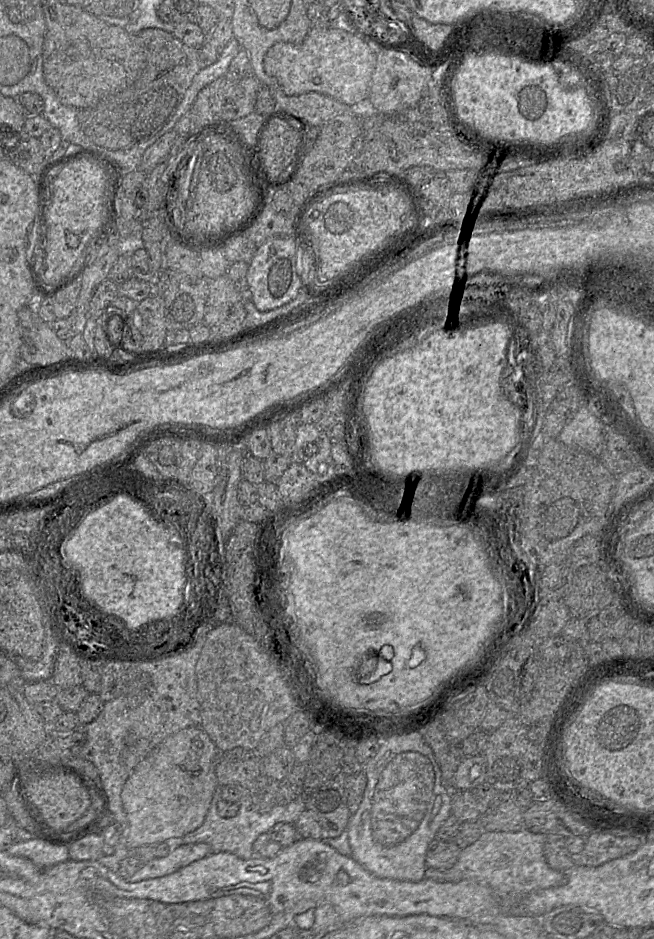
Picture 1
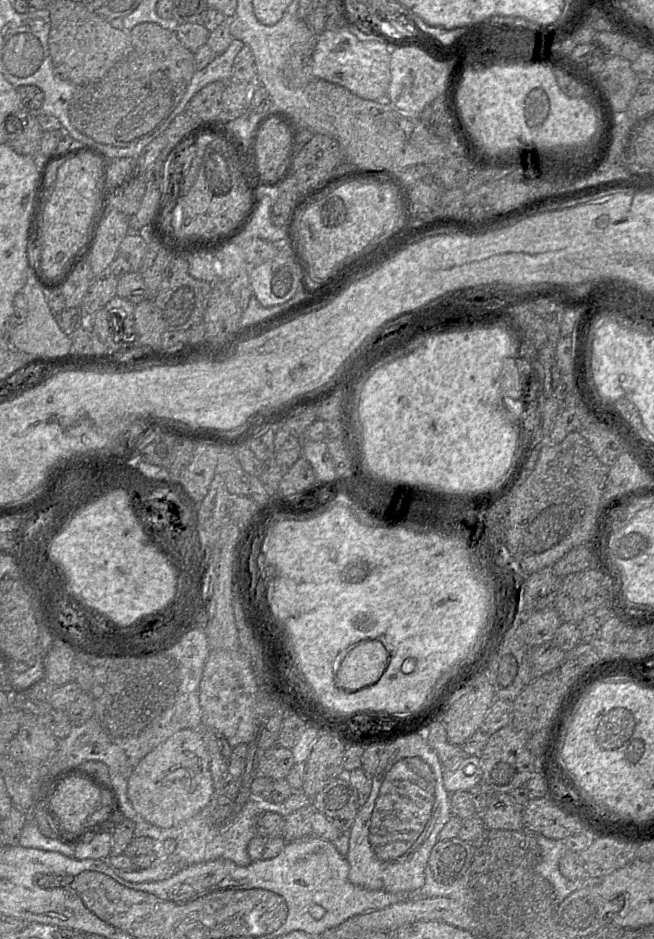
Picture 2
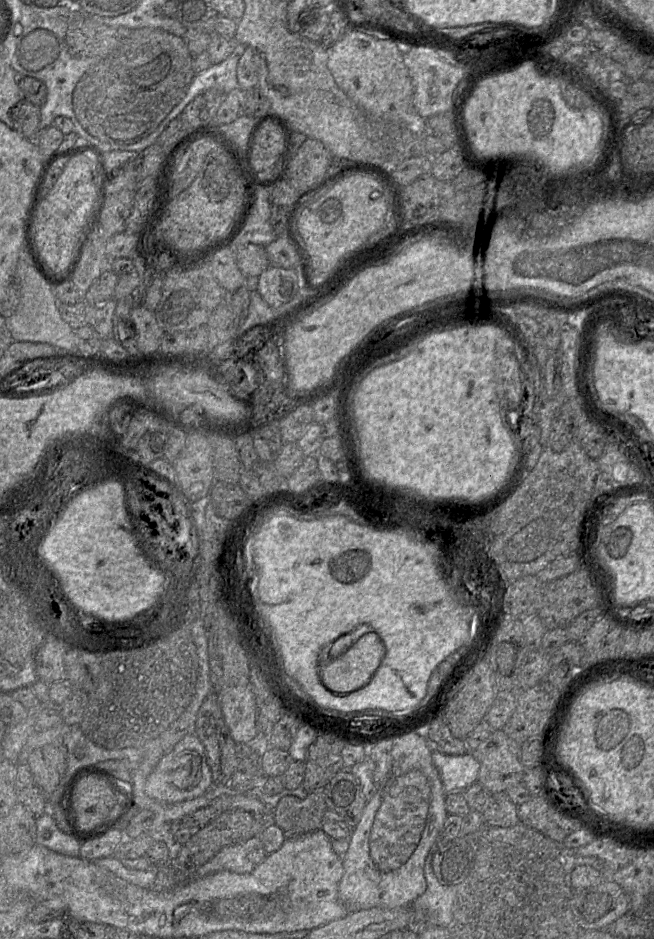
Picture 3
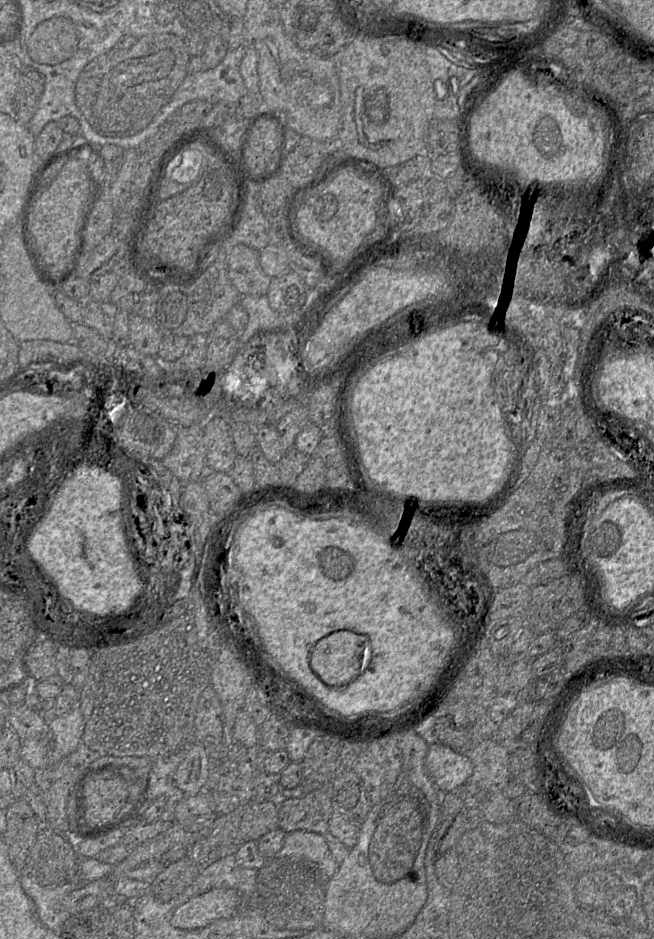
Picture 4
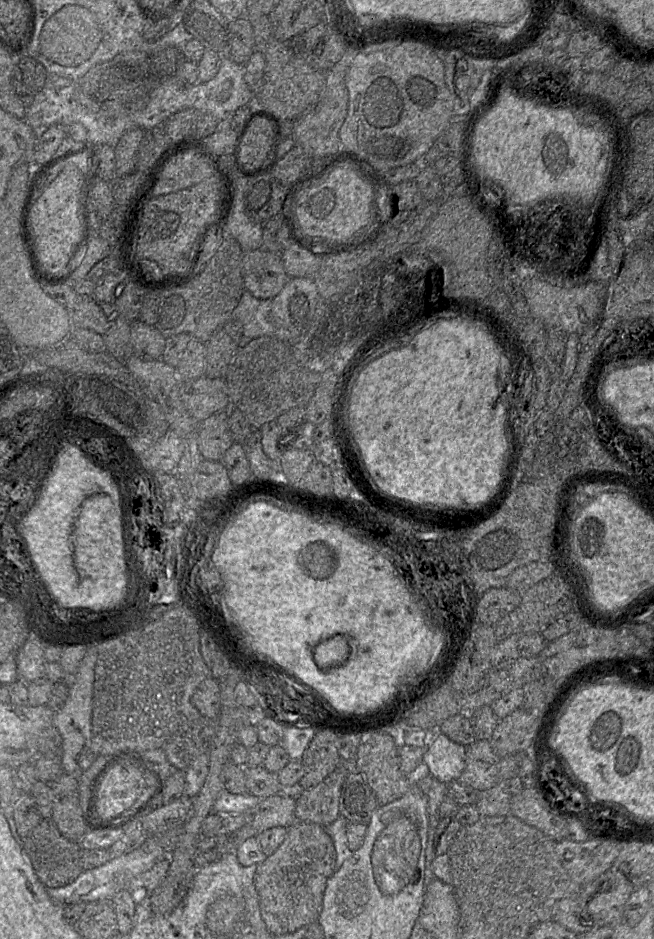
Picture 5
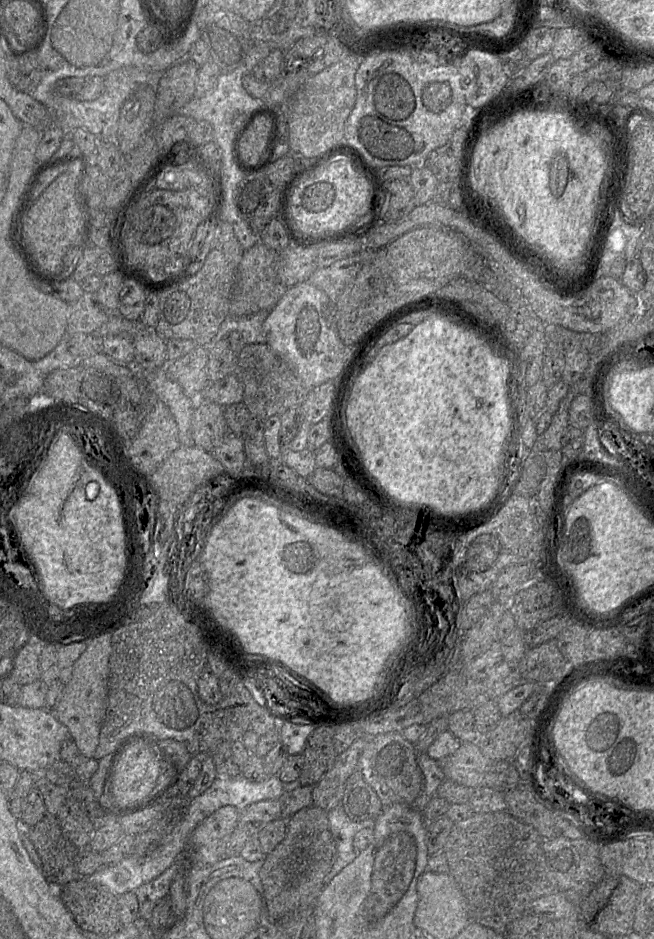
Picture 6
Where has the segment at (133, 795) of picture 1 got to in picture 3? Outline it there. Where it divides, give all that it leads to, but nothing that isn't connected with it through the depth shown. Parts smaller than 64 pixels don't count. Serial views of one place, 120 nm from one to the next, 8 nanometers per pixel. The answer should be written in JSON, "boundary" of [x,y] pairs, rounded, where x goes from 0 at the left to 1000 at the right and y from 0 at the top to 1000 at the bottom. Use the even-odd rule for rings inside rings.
{"boundary":[[[298,781],[283,783],[266,797],[246,807],[222,834],[226,849],[252,855],[292,852],[326,840],[323,819],[312,793]]]}

